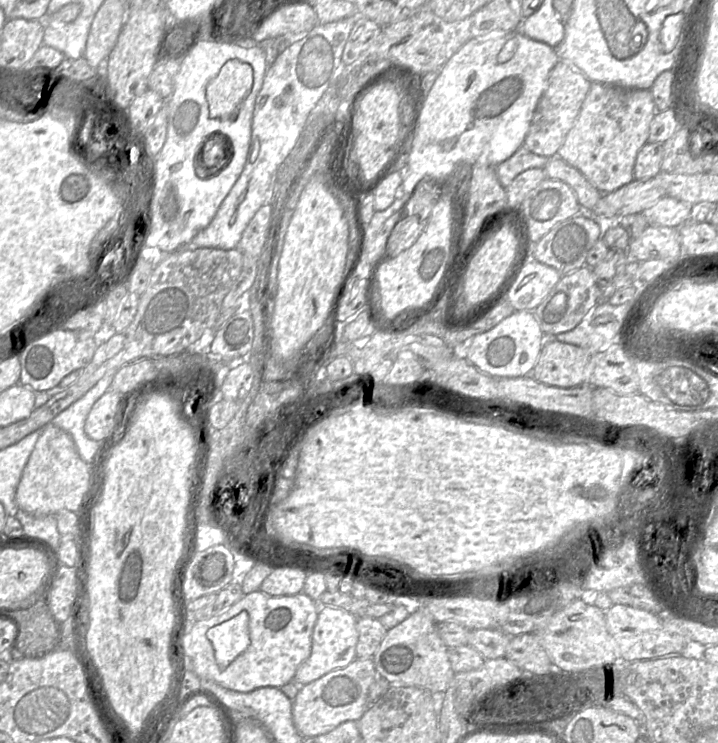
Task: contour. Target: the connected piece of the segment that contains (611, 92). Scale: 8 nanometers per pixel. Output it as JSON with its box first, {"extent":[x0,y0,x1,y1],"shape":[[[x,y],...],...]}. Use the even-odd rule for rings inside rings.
{"extent":[557,82,656,193],"shape":[[[592,82],[579,115],[557,151],[557,156],[579,170],[601,193],[613,192],[634,180],[636,156],[648,142],[649,127],[655,114],[656,105],[650,89],[625,89]]]}

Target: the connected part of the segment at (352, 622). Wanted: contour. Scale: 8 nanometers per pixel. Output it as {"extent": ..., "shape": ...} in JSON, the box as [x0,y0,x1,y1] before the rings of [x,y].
{"extent":[293,599,359,686],"shape":[[[319,599],[315,602],[318,617],[312,632],[311,652],[297,668],[293,679],[299,686],[304,686],[332,670],[343,668],[356,658],[359,635],[356,628],[358,618],[342,608],[328,606]]]}

